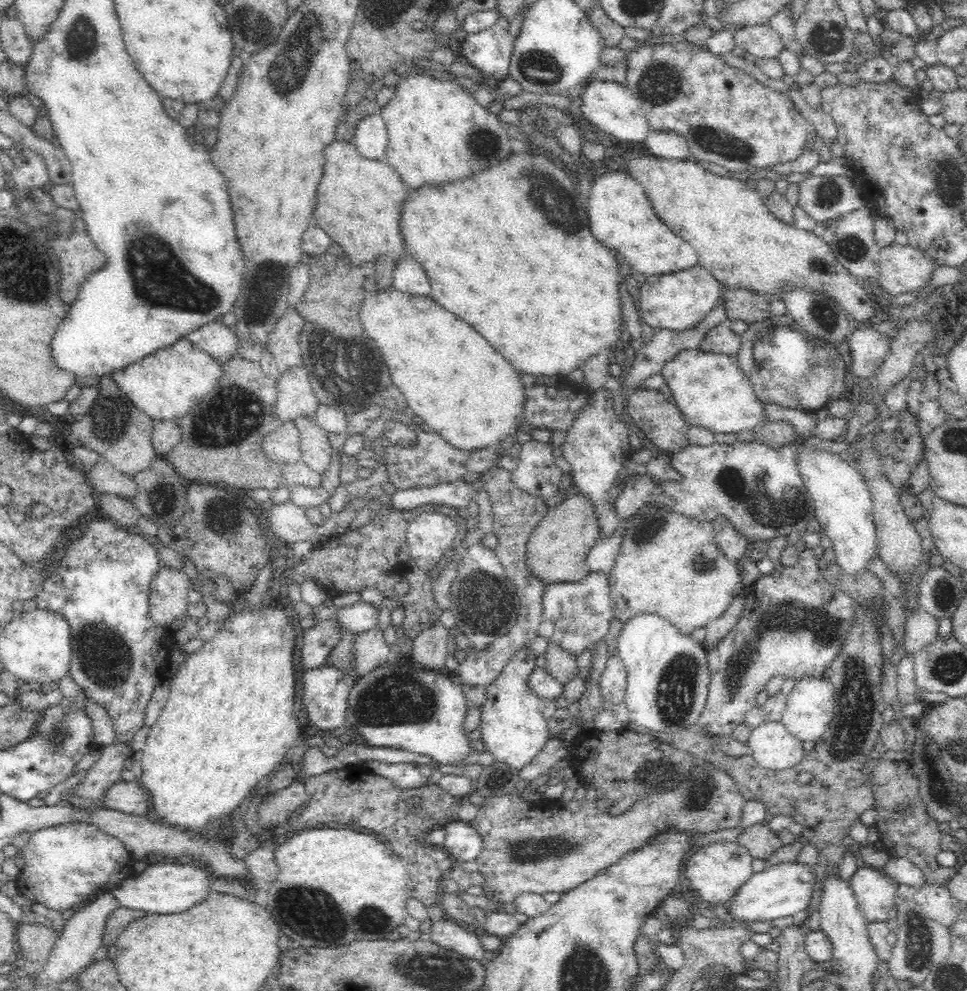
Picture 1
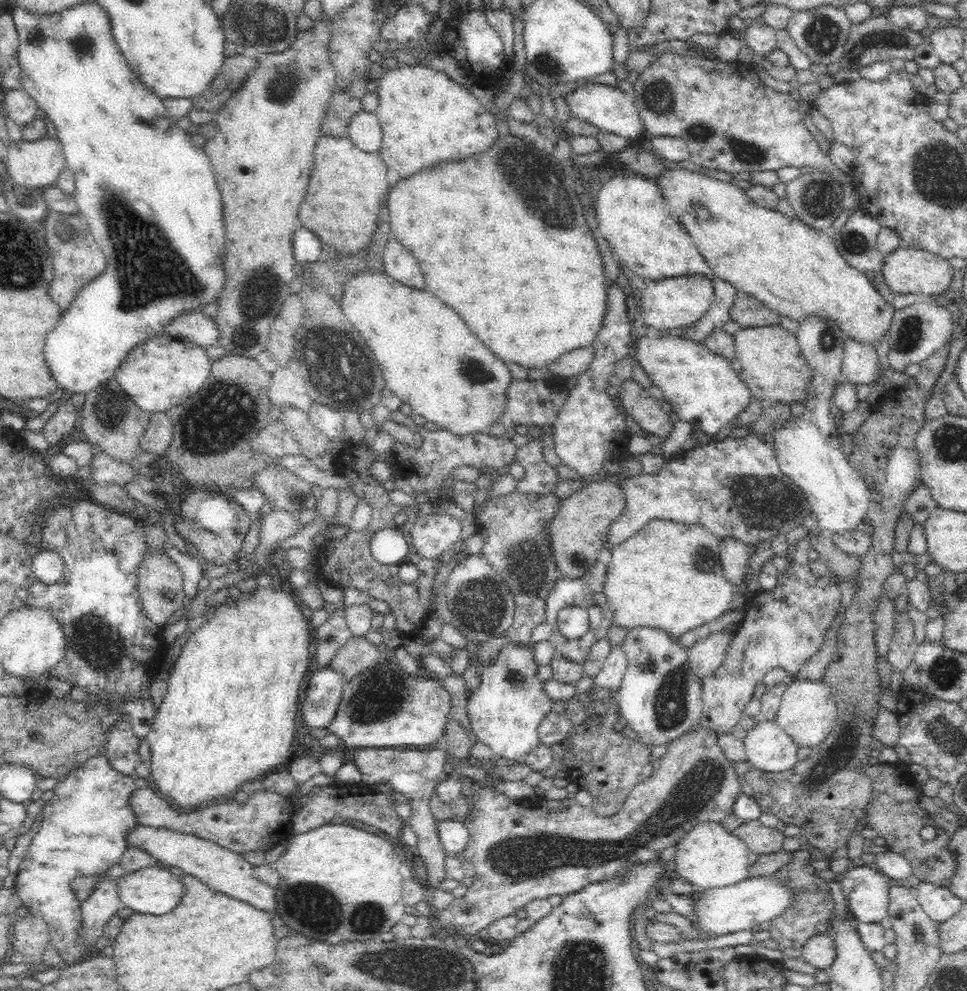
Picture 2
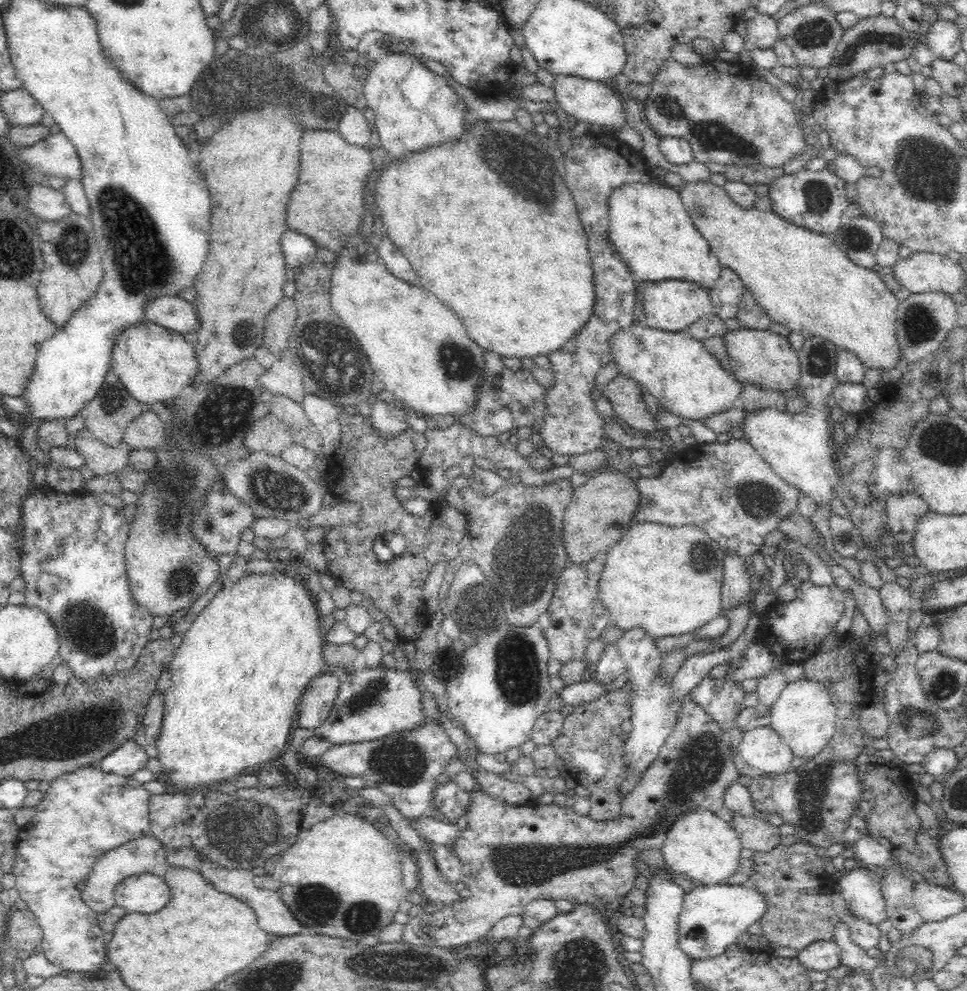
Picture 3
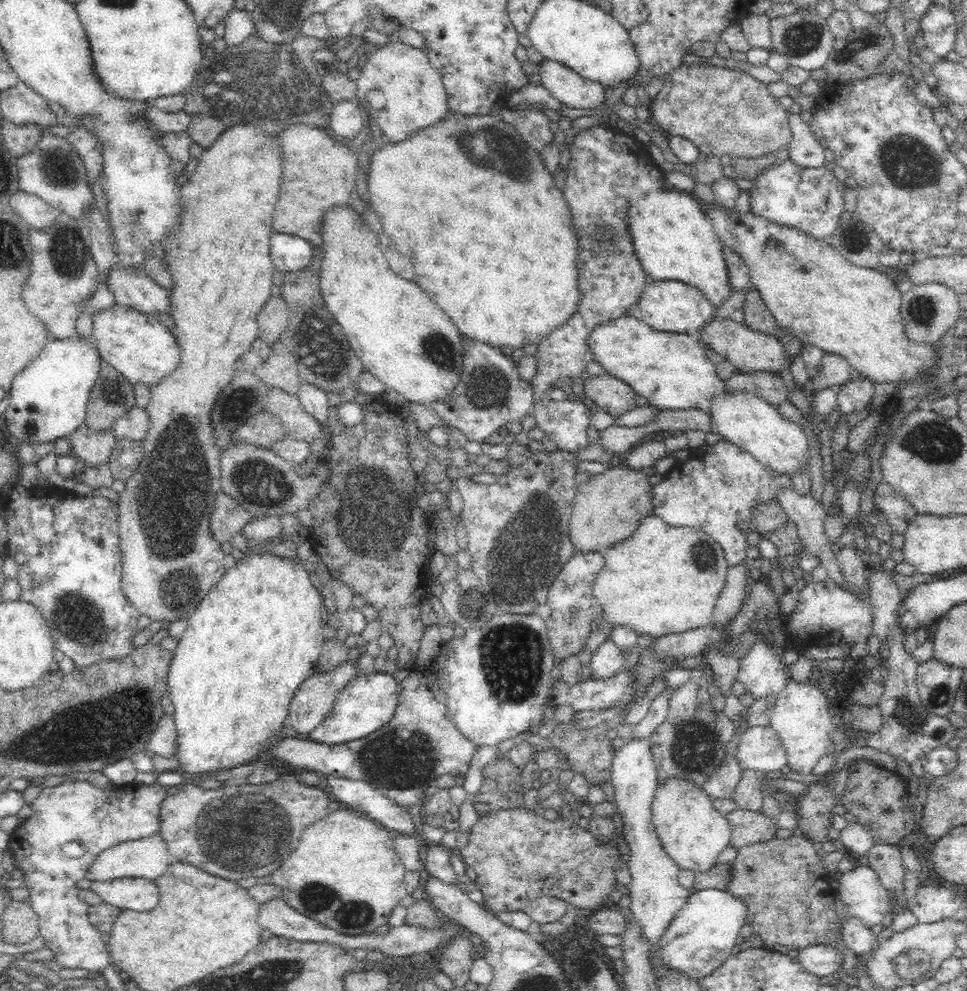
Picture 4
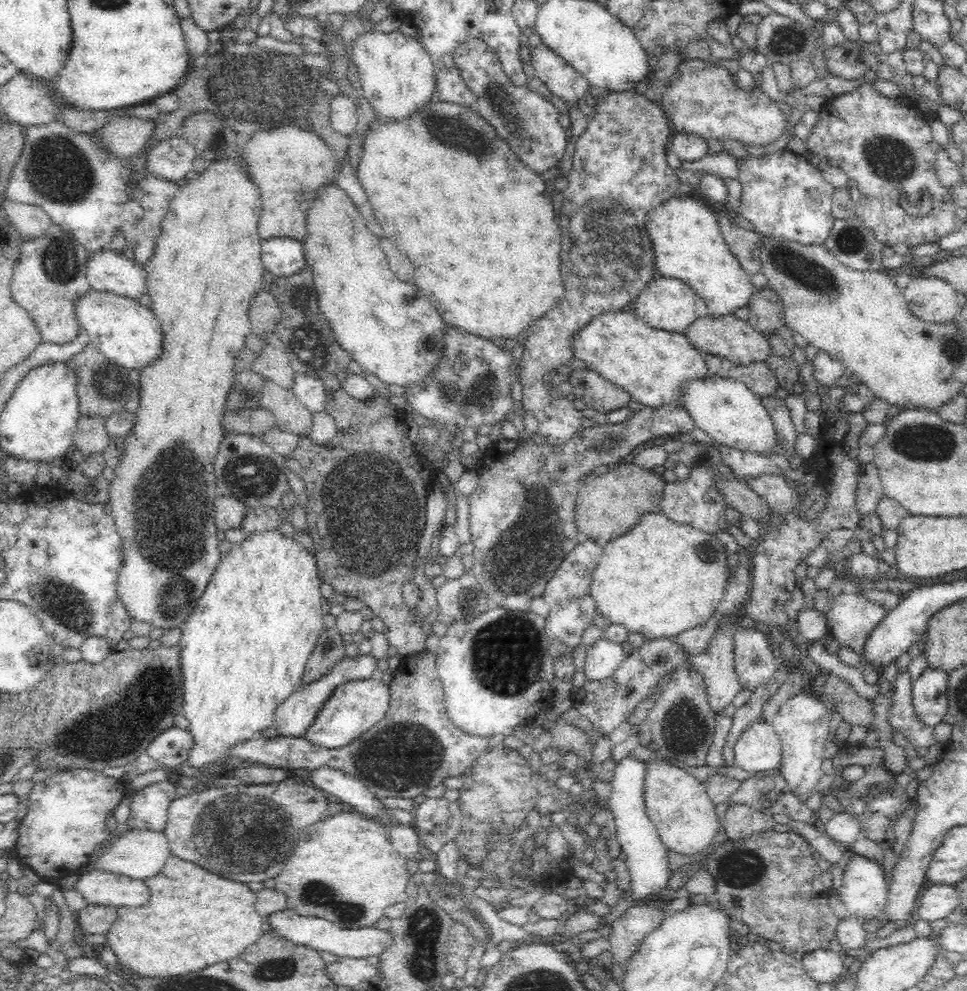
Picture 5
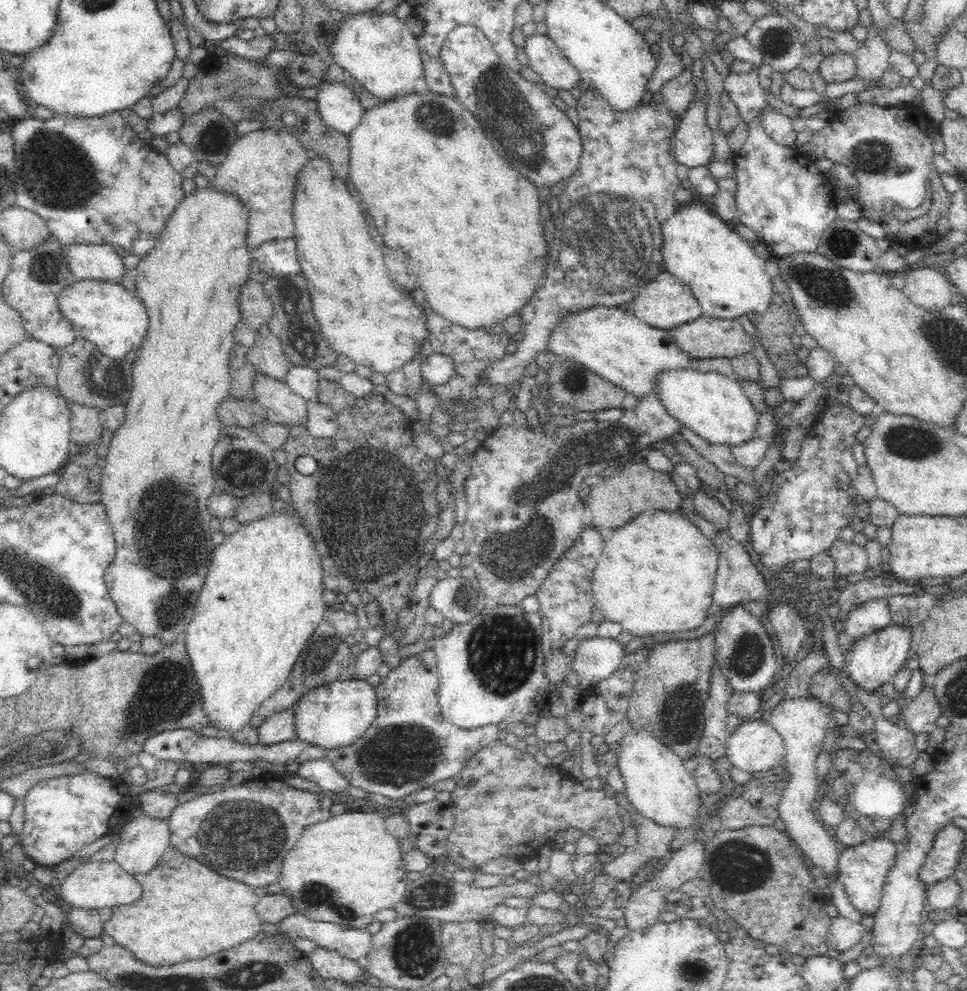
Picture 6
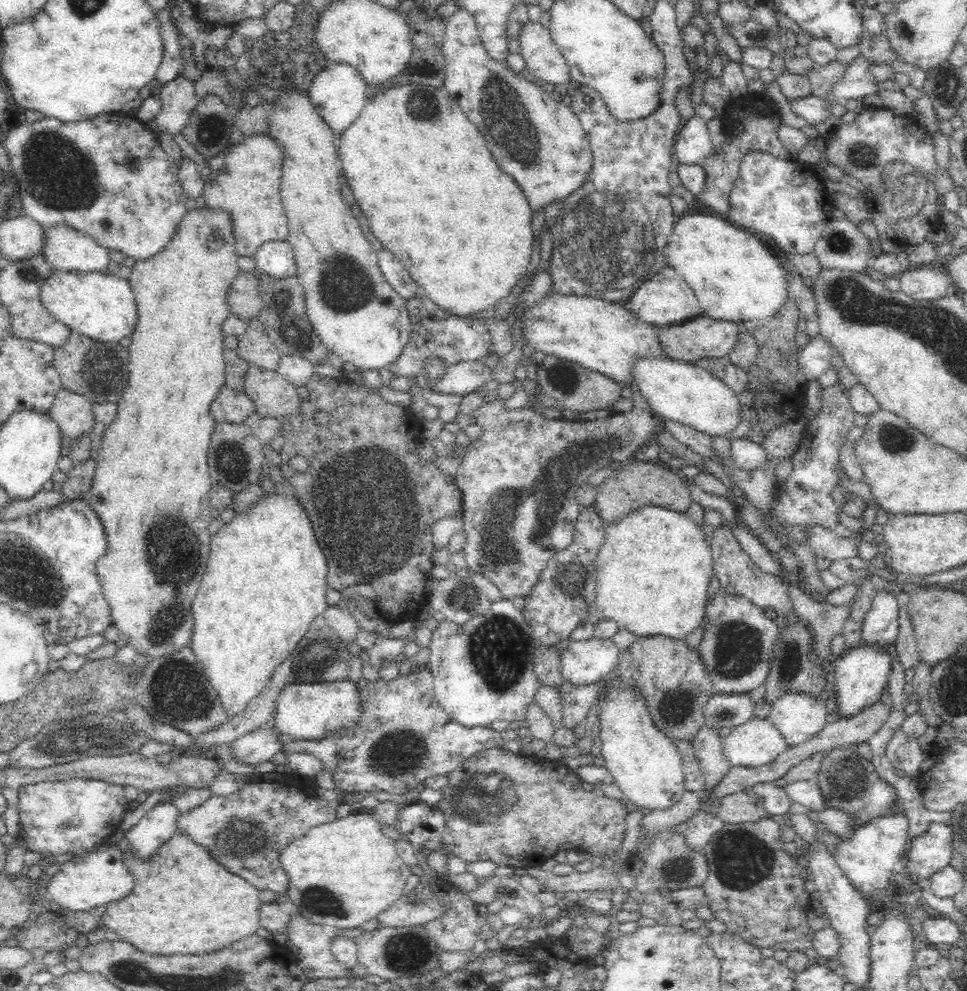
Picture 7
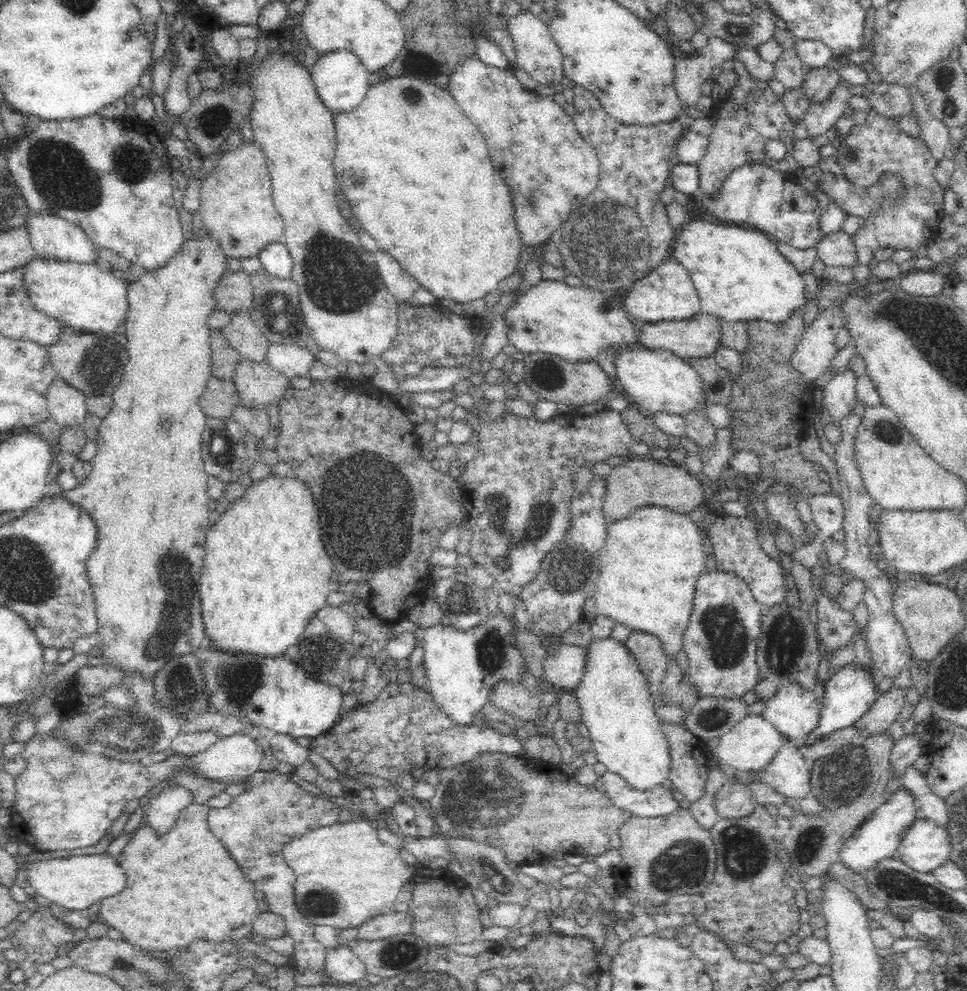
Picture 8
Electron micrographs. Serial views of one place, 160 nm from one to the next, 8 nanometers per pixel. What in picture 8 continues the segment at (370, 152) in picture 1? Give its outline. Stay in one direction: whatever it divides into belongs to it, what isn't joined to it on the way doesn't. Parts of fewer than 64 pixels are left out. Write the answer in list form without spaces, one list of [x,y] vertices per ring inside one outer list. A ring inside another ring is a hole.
[[[348,49],[318,54],[318,58],[312,63],[311,75],[320,99],[332,110],[332,114],[358,106],[370,86],[368,69],[362,64],[360,57]]]

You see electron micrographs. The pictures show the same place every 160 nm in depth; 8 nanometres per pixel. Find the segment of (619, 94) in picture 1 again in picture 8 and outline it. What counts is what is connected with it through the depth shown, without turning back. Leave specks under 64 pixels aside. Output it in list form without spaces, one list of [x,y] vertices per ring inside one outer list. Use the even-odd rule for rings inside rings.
[[[523,9],[518,14],[506,18],[506,21],[508,24],[505,24],[504,28],[508,30],[514,50],[516,50],[517,58],[514,64],[521,70],[525,70],[538,84],[556,85],[560,83],[564,76],[563,54],[552,38],[548,25],[542,20],[538,20],[532,11]]]

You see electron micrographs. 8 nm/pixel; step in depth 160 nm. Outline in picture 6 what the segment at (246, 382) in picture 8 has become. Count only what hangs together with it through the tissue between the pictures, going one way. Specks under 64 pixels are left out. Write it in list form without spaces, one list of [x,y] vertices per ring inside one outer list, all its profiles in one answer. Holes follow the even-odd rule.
[[[256,370],[253,386],[254,400],[264,407],[270,423],[307,426],[305,399],[295,394],[285,381],[275,380]]]

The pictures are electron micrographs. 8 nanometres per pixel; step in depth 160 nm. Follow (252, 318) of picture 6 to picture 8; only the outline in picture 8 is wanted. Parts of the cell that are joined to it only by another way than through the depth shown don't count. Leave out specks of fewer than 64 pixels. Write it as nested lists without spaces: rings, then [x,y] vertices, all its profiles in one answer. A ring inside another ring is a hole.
[[[225,272],[215,284],[212,291],[215,308],[232,313],[237,310],[248,310],[254,299],[253,288],[249,274],[240,272]]]

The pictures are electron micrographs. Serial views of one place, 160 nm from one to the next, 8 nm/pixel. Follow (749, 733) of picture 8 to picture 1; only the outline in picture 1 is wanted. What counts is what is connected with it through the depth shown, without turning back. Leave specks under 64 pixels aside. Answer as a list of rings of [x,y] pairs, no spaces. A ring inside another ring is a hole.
[[[781,721],[761,722],[751,730],[746,743],[757,764],[768,770],[790,768],[805,755],[803,742],[790,734]]]

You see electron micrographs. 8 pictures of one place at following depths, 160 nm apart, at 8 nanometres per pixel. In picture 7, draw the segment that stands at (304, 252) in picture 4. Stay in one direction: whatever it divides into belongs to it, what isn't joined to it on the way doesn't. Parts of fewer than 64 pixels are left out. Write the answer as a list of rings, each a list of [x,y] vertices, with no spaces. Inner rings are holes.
[[[286,240],[268,241],[256,250],[255,265],[262,273],[276,278],[291,277],[296,272],[295,254]]]

